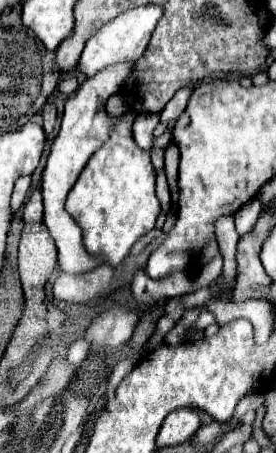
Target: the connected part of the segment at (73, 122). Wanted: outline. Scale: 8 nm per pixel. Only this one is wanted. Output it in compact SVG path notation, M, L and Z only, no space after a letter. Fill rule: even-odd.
M123 61L123 63L115 63L111 67L105 67L101 71L97 71L93 77L89 77L75 93L75 97L71 97L65 103L65 115L61 121L61 129L51 145L51 153L41 177L41 187L43 187L43 205L45 205L45 213L43 213L43 221L57 245L59 251L59 267L61 271L73 271L73 273L83 273L83 271L93 271L95 267L105 263L105 257L97 255L89 255L83 247L83 237L81 237L81 227L77 225L77 221L67 213L65 209L65 199L69 189L75 185L77 177L81 175L85 163L89 161L89 157L109 139L109 127L111 123L115 123L115 119L111 119L105 113L105 103L113 93L119 93L121 85L125 83L125 79L131 75L135 63L133 61Z

